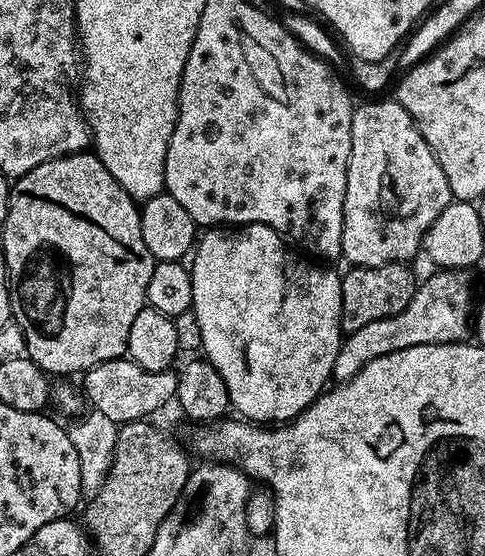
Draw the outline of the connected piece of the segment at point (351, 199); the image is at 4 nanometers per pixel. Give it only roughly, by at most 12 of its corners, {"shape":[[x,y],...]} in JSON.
{"shape":[[399,102],[352,111],[343,261],[411,263],[454,201]]}

